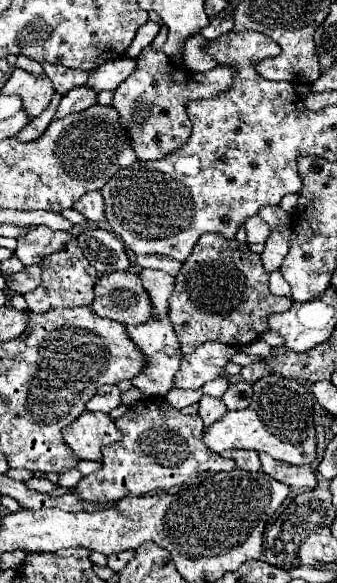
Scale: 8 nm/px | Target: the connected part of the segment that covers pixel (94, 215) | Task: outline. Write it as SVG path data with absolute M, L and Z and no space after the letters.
M88 193L84 195L84 199L80 199L80 203L76 203L74 209L78 209L90 221L102 221L104 219L104 197L100 193Z

